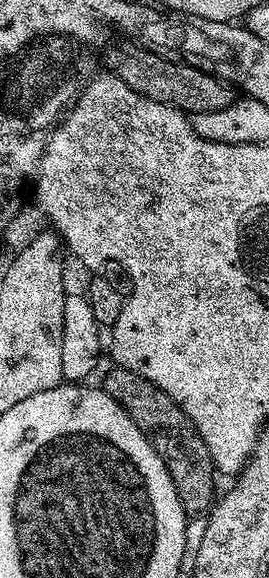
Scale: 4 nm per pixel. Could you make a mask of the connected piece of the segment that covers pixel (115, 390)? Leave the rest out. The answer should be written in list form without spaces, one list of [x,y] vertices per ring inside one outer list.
[[[113,368],[103,382],[103,389],[125,409],[131,420],[135,420],[135,424],[145,433],[155,452],[159,452],[175,484],[175,492],[183,504],[186,515],[204,515],[215,501],[215,467],[207,452],[207,444],[203,444],[195,424],[185,415],[183,408],[179,408],[179,404],[175,404],[175,400],[171,400],[167,392],[163,392],[158,386],[130,370]]]

